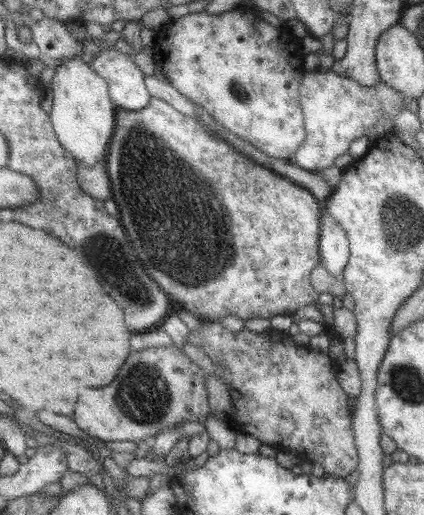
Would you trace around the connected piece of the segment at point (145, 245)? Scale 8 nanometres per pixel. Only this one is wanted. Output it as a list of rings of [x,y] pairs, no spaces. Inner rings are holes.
[[[151,97],[148,105],[139,111],[116,108],[114,126],[104,160],[108,178],[112,183],[111,199],[120,207],[117,209],[120,213],[119,221],[144,271],[156,281],[156,285],[159,285],[168,297],[184,303],[186,310],[195,318],[206,319],[206,321],[217,321],[226,315],[236,315],[242,321],[252,317],[269,319],[275,315],[291,316],[298,307],[308,304],[317,305],[318,293],[311,286],[309,277],[311,269],[318,265],[320,259],[318,250],[322,206],[306,188],[287,180],[268,167],[252,162],[233,150],[227,142],[224,143],[214,132],[207,130],[200,121],[185,117],[170,104],[154,97]]]

